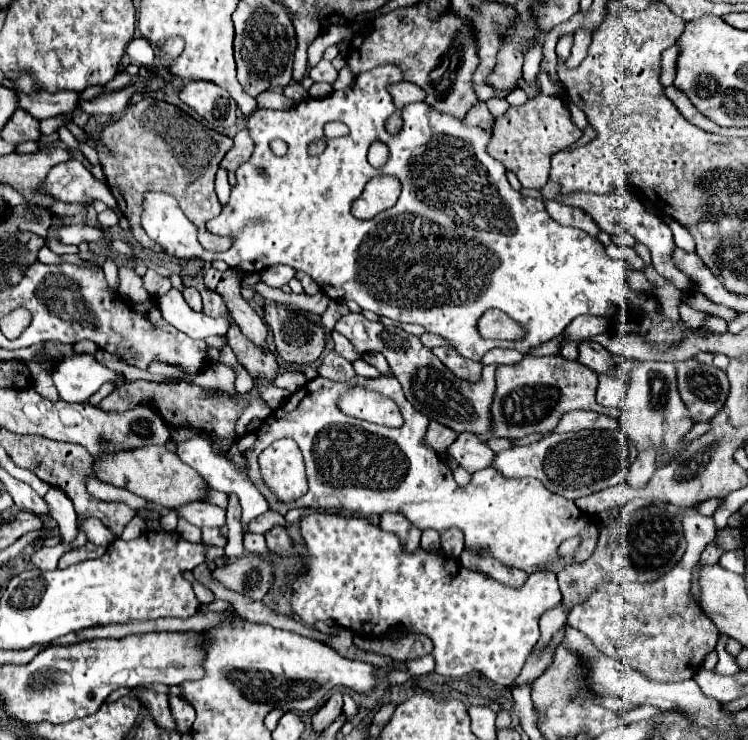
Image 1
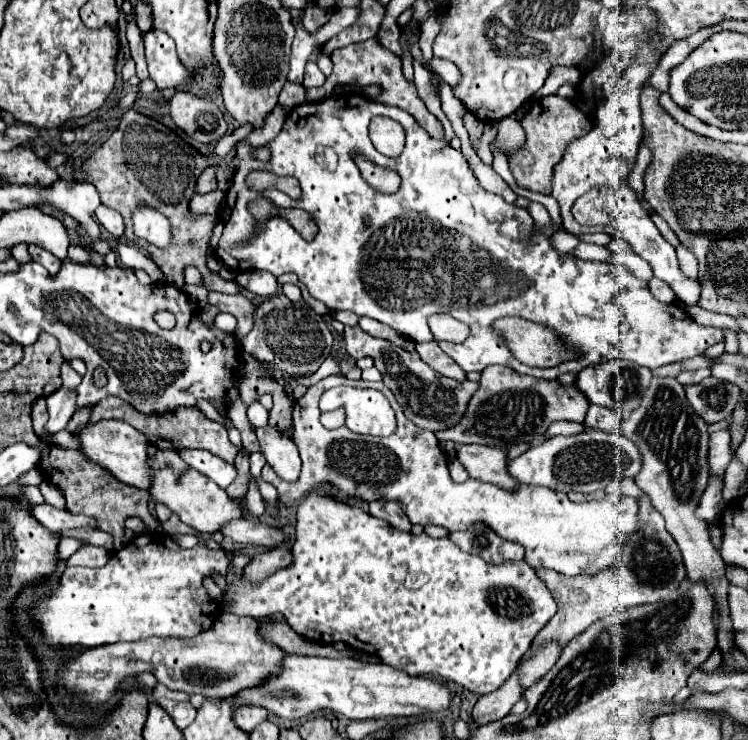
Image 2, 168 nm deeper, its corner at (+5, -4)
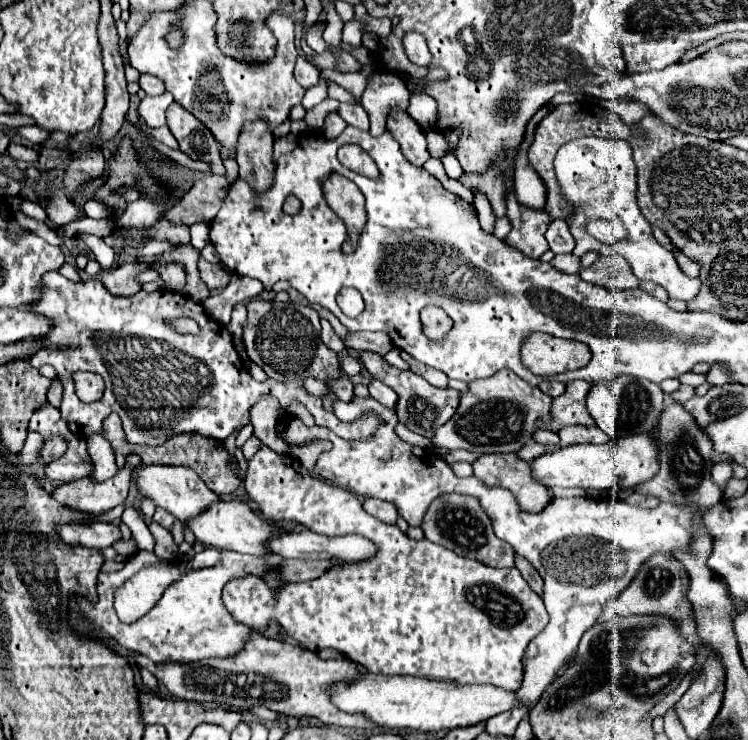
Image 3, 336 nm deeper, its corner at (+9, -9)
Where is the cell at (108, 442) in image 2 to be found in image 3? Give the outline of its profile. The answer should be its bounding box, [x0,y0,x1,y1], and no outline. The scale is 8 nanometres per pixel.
[136,466,222,522]

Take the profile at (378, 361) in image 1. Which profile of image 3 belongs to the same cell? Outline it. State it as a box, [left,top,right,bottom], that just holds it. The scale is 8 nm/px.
[342,356,362,376]

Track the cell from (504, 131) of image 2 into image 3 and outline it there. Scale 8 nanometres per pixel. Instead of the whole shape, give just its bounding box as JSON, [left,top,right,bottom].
[458,168,508,218]

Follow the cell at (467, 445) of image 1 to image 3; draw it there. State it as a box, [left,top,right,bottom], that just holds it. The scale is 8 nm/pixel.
[474,454,554,512]

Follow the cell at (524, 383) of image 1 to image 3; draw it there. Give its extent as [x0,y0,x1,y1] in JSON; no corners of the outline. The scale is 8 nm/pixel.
[432,372,552,456]

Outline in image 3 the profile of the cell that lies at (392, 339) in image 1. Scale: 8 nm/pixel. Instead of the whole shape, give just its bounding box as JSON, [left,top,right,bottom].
[358,352,460,438]

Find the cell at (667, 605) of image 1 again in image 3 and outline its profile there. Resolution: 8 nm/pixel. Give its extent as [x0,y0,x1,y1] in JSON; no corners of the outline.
[712,460,732,490]

